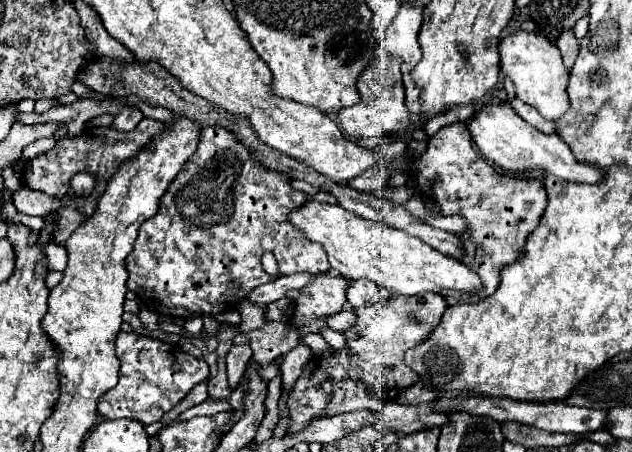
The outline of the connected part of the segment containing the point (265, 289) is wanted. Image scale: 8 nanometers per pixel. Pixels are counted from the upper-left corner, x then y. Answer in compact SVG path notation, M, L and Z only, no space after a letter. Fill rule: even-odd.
M291 274L291 276L279 276L277 280L269 282L269 284L263 284L259 286L257 290L253 290L249 294L249 300L251 302L257 302L261 306L267 306L271 302L277 302L281 300L289 290L297 288L301 290L303 286L307 286L307 282L313 282L315 274Z

